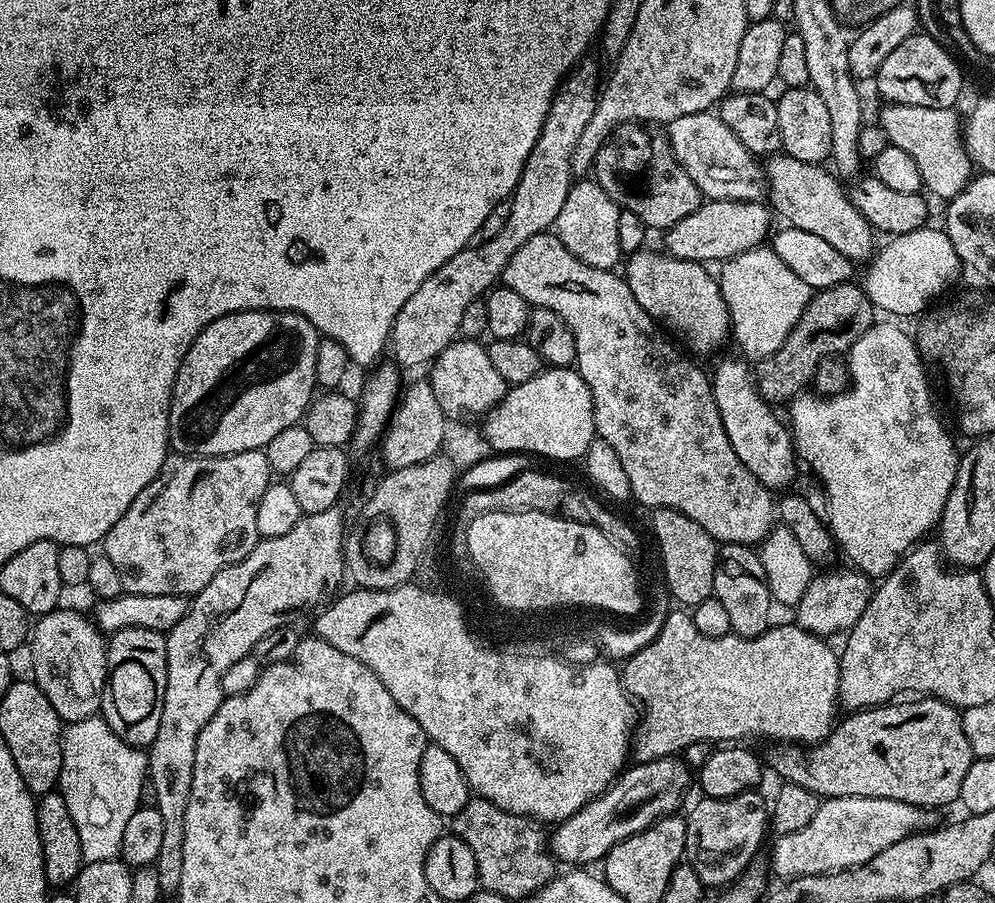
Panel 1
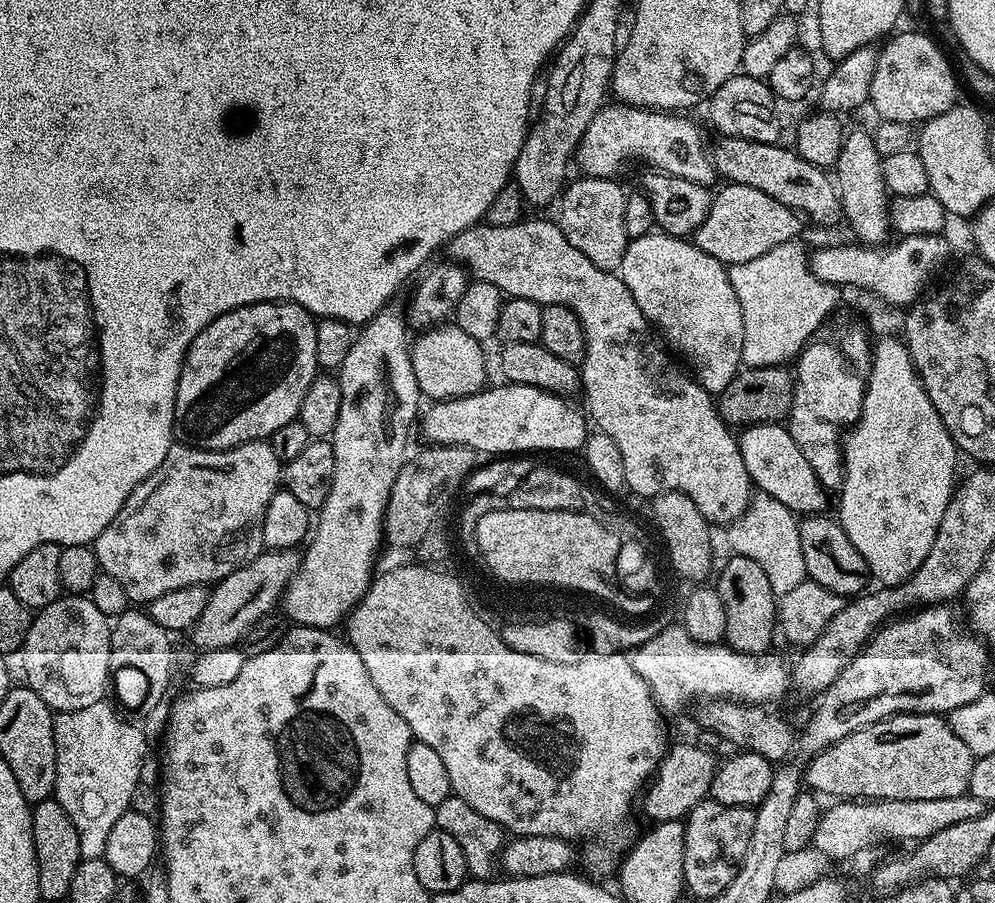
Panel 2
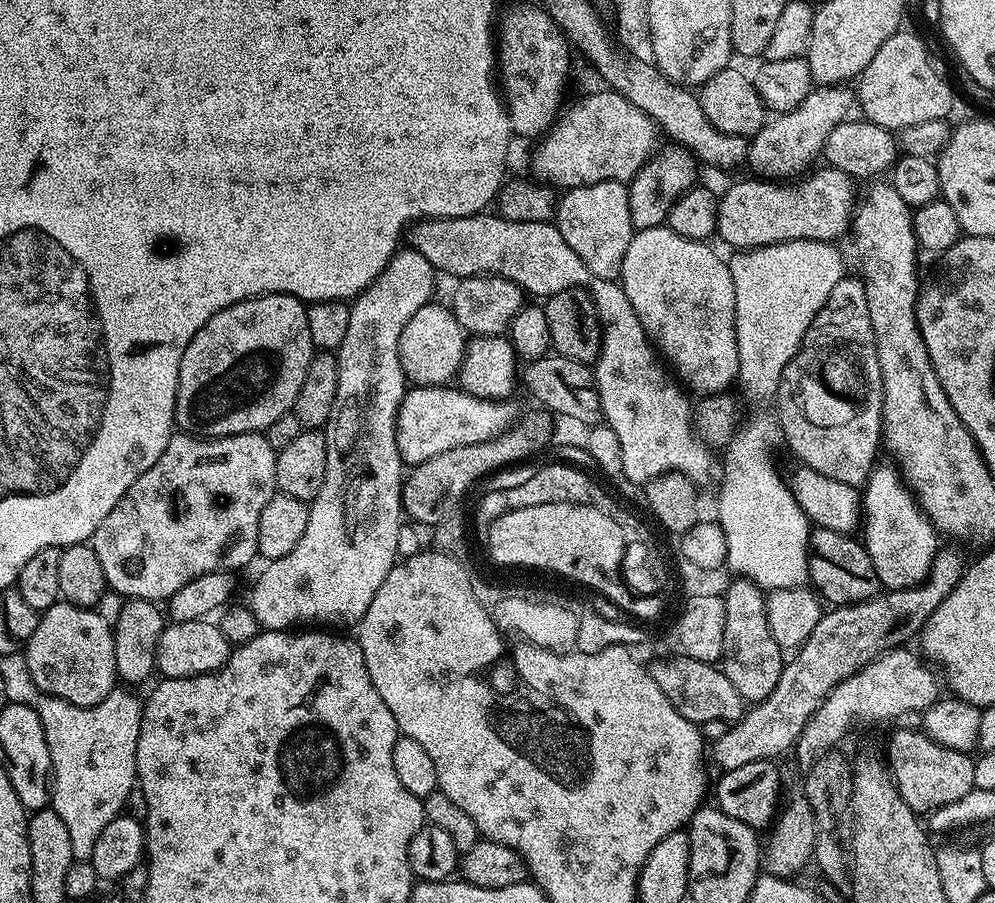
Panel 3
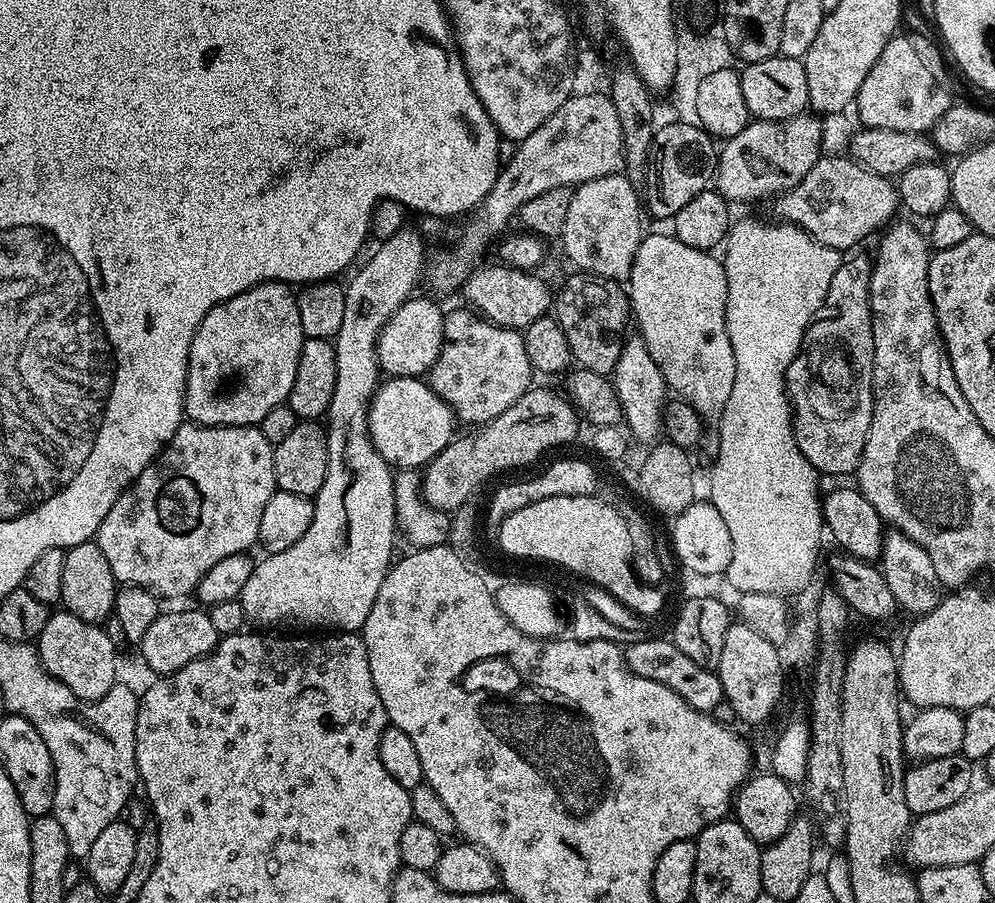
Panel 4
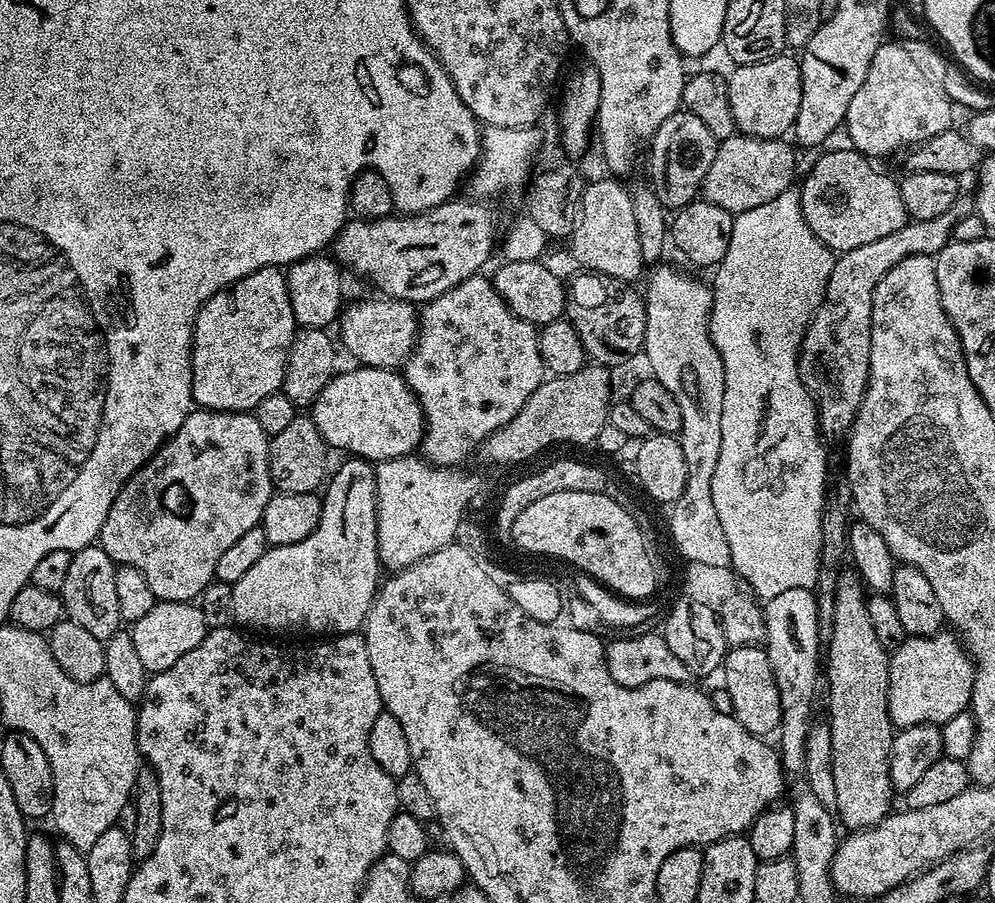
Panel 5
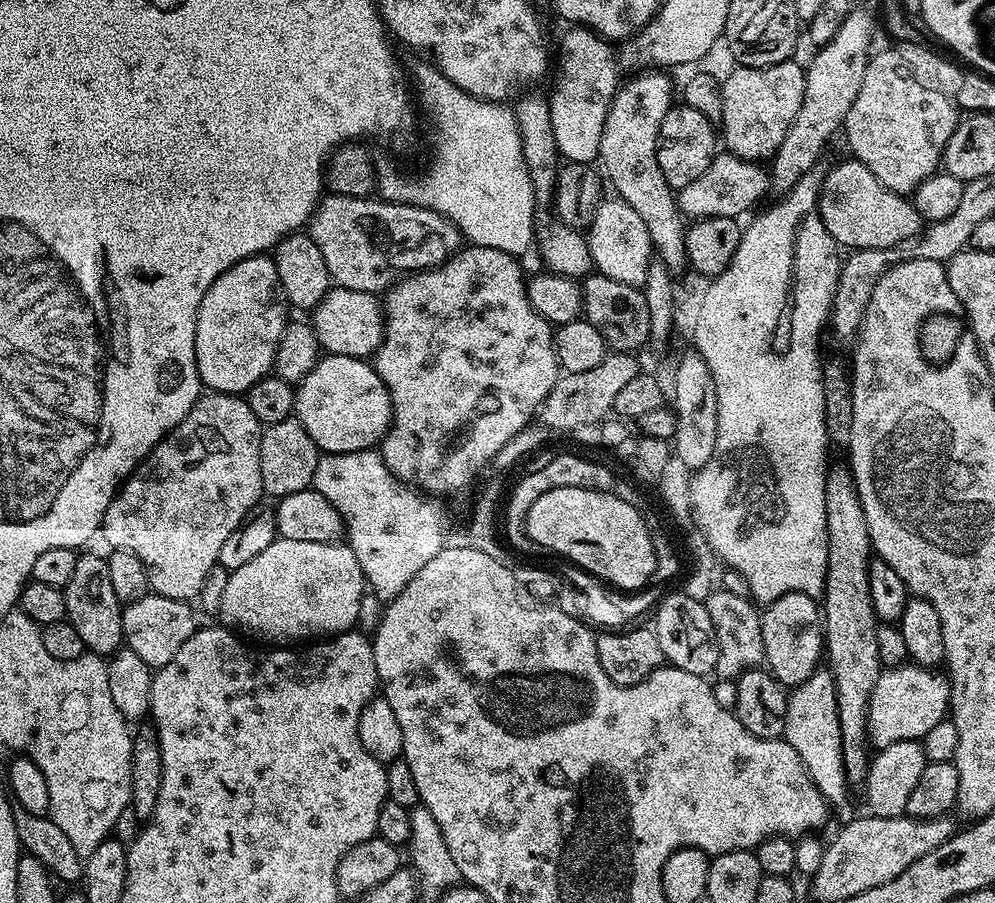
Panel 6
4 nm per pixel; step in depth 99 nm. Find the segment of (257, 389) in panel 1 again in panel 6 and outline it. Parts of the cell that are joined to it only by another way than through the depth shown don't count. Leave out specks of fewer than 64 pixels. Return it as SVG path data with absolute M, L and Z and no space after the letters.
M271 255L247 256L214 278L214 286L206 290L196 315L196 365L201 385L214 392L244 394L255 380L271 373L276 363L276 343L290 320L288 312Z

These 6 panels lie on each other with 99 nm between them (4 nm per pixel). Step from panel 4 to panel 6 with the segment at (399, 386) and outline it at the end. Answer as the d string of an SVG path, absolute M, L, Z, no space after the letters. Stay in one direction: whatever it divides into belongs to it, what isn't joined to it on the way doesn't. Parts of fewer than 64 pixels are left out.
M324 354L295 385L294 418L321 453L362 452L371 449L387 431L391 423L391 400L367 359Z

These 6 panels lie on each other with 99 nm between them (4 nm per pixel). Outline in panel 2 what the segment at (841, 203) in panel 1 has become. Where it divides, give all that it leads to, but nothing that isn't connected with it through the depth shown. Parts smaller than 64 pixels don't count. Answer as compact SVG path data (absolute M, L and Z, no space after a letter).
M720 136L717 141L714 144L716 171L727 183L754 186L754 190L770 194L770 198L793 208L807 219L809 216L816 224L832 224L841 219L840 194L833 177L825 169L806 162L806 158L799 156L791 147L783 148L780 142L750 142L733 136Z

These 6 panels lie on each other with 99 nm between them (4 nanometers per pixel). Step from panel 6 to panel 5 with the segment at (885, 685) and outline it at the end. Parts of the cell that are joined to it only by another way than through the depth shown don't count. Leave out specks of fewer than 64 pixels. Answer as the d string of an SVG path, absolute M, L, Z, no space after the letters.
M952 630L932 636L909 636L888 657L888 713L897 729L935 724L943 726L972 703L976 666Z

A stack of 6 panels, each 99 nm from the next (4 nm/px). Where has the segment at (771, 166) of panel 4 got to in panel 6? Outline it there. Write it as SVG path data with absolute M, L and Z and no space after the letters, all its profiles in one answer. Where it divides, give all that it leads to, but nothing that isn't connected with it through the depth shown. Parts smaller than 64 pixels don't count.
M729 152L717 153L707 173L696 178L690 185L677 191L677 211L688 220L706 217L739 217L756 203L770 188L770 176L759 163L744 160Z

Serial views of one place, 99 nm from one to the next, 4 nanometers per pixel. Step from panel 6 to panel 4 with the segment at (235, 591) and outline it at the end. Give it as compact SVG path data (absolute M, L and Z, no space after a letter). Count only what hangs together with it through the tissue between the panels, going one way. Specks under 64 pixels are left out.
M405 226L399 228L394 235L385 240L379 241L376 253L365 262L361 263L355 269L356 277L344 288L344 297L346 298L346 311L342 317L342 326L338 326L338 334L334 338L336 346L336 385L334 386L334 398L330 402L326 413L326 431L328 433L328 469L326 470L326 482L322 482L322 486L316 491L314 497L314 518L310 522L310 530L306 530L306 534L302 534L302 538L298 538L298 542L294 542L294 546L290 546L290 550L282 550L265 555L264 561L257 563L253 567L246 586L242 586L242 594L239 600L242 602L242 610L247 619L254 622L264 630L288 630L284 628L296 628L292 630L304 630L300 628L324 628L320 630L331 630L333 633L350 632L359 633L363 629L366 618L370 614L370 606L374 606L374 598L378 598L378 590L382 586L382 582L386 578L388 569L394 563L394 555L392 556L392 547L396 544L396 532L398 536L398 525L396 522L396 503L394 502L394 469L382 458L382 454L378 454L378 450L372 441L372 435L369 432L369 409L373 397L376 395L377 388L382 383L382 373L380 370L380 362L376 358L376 343L380 337L381 330L388 325L392 315L407 300L412 299L416 288L422 284L422 277L426 272L426 263L424 264L424 243L425 237L421 235L415 227Z

